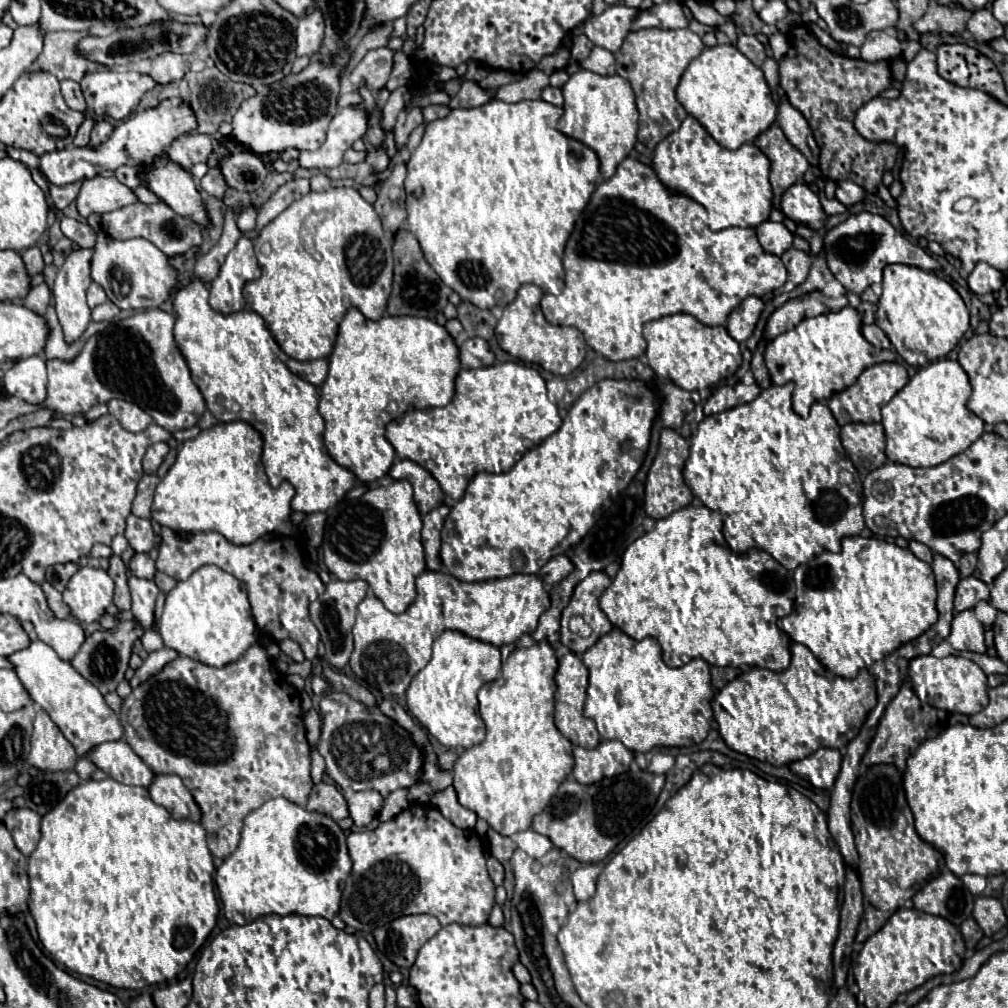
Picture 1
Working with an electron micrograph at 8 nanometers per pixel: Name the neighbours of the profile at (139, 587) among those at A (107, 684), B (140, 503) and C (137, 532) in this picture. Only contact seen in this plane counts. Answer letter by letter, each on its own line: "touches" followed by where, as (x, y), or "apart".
A: touches (140, 624)
B: apart
C: apart

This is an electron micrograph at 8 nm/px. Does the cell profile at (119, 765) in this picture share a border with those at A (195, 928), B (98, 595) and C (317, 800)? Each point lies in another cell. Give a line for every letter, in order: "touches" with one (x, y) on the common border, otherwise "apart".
A: touches (126, 783)
B: apart
C: apart

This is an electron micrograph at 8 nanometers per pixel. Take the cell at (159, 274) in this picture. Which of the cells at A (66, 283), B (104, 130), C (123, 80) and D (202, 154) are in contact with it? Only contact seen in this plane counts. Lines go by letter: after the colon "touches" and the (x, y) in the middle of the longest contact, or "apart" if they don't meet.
A: touches (90, 264)
B: apart
C: apart
D: apart

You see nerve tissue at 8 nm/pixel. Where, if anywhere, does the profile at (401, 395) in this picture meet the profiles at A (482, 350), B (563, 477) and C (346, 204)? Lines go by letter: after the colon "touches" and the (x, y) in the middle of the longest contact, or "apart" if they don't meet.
A: touches (458, 358)
B: apart
C: touches (343, 318)

